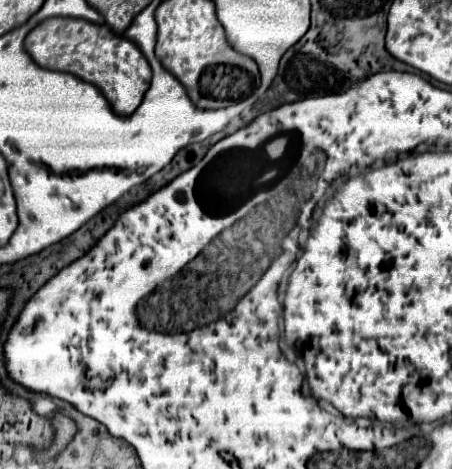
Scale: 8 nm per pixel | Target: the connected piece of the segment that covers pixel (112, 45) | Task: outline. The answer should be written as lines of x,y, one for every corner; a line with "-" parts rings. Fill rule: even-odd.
52,17
32,29
24,41
26,53
44,69
64,71
96,85
116,115
132,115
150,87
152,71
138,47
122,37
102,35
100,27
72,17

